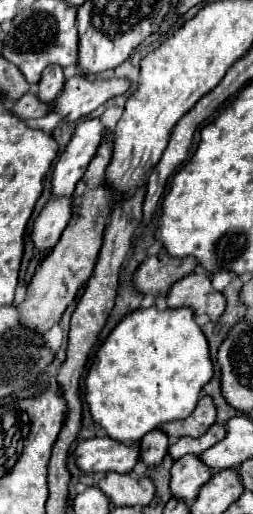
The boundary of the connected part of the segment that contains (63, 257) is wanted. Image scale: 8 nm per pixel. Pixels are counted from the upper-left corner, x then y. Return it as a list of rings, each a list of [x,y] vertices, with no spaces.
[[[106,135],[96,157],[88,165],[88,171],[76,185],[76,191],[72,195],[74,197],[74,215],[72,215],[68,227],[64,229],[64,233],[58,239],[52,253],[36,269],[36,273],[28,285],[26,301],[16,305],[20,323],[34,333],[46,333],[52,325],[56,325],[60,321],[64,309],[74,301],[78,289],[92,275],[92,269],[94,269],[94,263],[96,263],[96,257],[98,257],[98,251],[102,245],[102,231],[104,231],[104,225],[106,225],[106,219],[110,213],[110,207],[108,207],[110,189],[104,183],[104,171],[110,163],[110,155],[112,155],[112,143],[110,143],[110,137]]]

